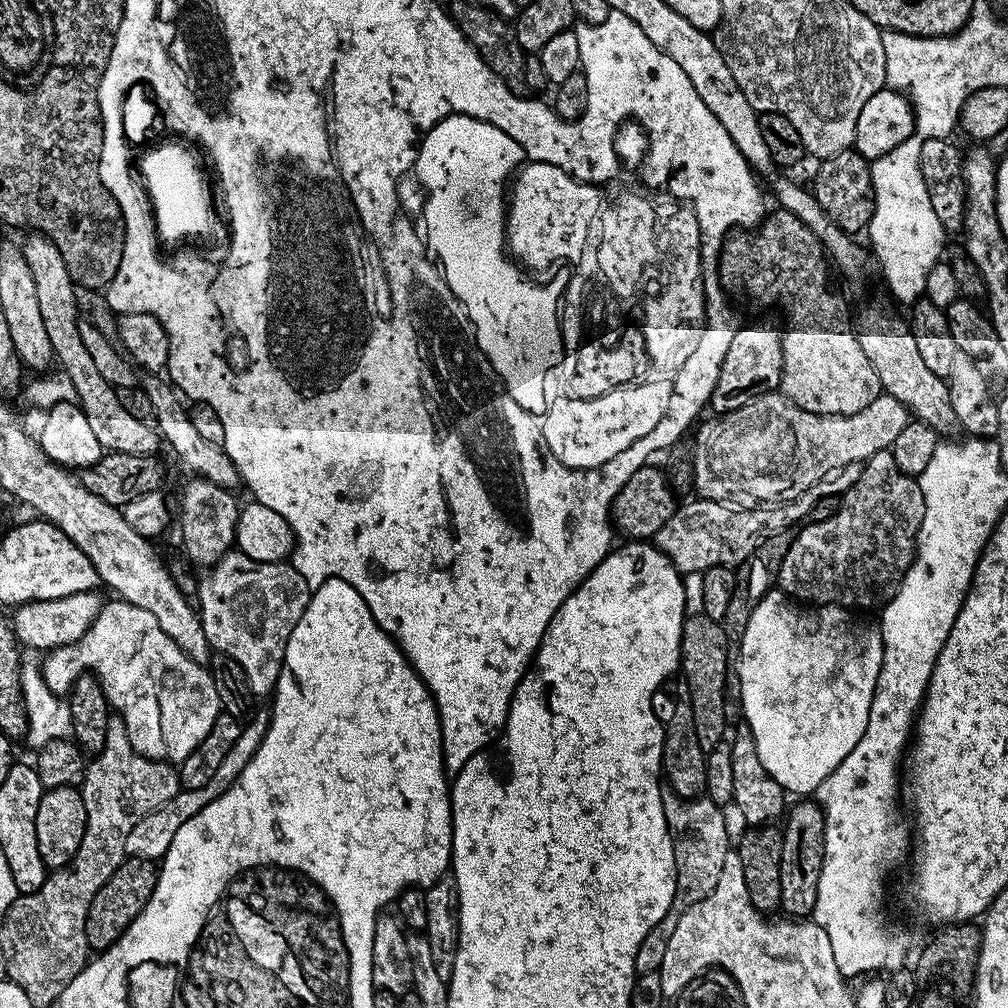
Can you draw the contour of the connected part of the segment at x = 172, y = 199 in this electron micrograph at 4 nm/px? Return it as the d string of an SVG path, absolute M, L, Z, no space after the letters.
M160 146L148 150L146 156L139 161L138 170L142 172L140 176L153 207L153 219L156 222L157 235L163 243L171 244L177 238L188 233L202 233L204 231L205 220L207 219L206 196L208 190L203 184L203 180L199 178L199 173L195 170L192 157L188 156L182 146Z

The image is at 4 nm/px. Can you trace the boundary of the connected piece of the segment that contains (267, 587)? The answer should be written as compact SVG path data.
M238 550L226 553L205 572L208 573L198 580L198 615L204 624L208 643L216 652L224 652L234 658L238 666L242 666L253 697L271 697L276 691L280 671L284 669L284 655L290 634L294 634L294 626L298 626L298 618L302 618L308 605L310 589L306 578L302 578L302 574L298 574L291 563L258 562Z

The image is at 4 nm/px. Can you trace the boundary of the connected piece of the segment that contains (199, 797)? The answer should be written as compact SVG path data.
M245 723L240 729L234 746L230 746L226 758L222 758L222 762L218 765L218 770L214 770L214 778L210 778L210 782L206 782L206 786L198 786L198 790L183 789L164 808L154 810L141 818L134 826L134 830L130 830L130 834L126 834L125 853L128 856L137 856L143 860L153 862L164 857L168 844L174 842L174 834L178 834L178 826L182 826L182 822L194 818L194 814L198 814L198 810L210 806L210 802L214 802L214 798L218 798L223 792L227 792L234 781L242 774L245 766L256 757L256 751L264 737L264 729L265 725L263 723Z

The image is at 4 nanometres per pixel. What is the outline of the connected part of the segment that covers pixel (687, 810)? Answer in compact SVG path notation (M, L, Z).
M671 786L661 787L660 806L666 822L668 823L668 835L670 842L674 846L674 862L676 863L676 893L670 901L668 912L660 918L660 921L653 924L651 930L644 934L642 946L636 948L636 970L641 972L659 972L662 966L662 957L666 954L666 945L670 943L670 937L674 935L674 930L678 926L678 918L690 906L694 906L702 898L706 898L718 886L718 874L722 874L722 862L730 854L728 848L728 824L724 821L725 809L719 804L707 798L685 798L679 796Z

